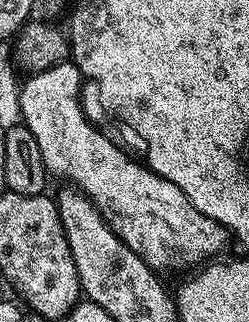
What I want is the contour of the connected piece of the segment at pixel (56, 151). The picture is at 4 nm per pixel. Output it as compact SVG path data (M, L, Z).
M74 65L44 67L19 92L22 126L37 137L41 157L48 172L76 183L91 205L106 220L112 233L145 265L156 273L174 267L195 267L202 259L215 255L229 240L229 232L217 221L207 219L192 205L189 197L173 181L161 177L150 167L130 159L113 140L102 135L87 120L79 104L81 76Z

